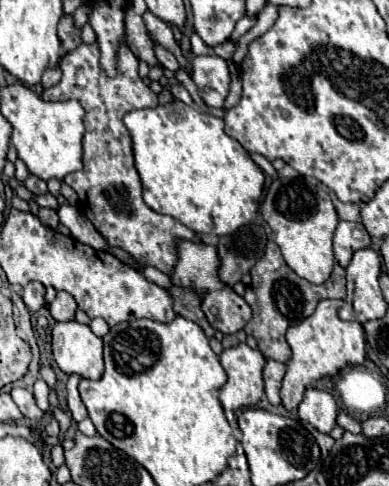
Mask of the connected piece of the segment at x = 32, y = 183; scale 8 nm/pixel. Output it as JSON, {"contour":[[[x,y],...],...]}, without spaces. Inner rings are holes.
{"contour":[[[28,175],[28,179],[24,181],[24,185],[34,193],[34,195],[40,195],[40,193],[46,193],[46,181],[40,181],[40,177],[32,177]]]}

